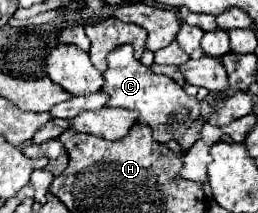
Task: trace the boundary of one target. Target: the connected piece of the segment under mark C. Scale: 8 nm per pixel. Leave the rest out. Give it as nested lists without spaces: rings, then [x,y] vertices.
[[[121,45],[115,47],[107,55],[107,71],[103,73],[103,91],[111,97],[109,107],[123,107],[123,109],[135,109],[141,113],[141,123],[149,125],[155,137],[171,137],[179,139],[193,119],[199,115],[199,101],[195,97],[189,97],[171,77],[157,75],[149,67],[145,67],[141,61],[133,57],[133,47]]]

